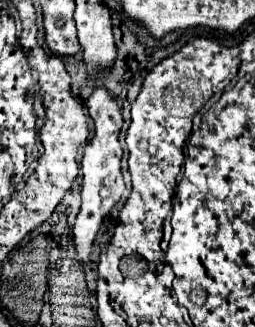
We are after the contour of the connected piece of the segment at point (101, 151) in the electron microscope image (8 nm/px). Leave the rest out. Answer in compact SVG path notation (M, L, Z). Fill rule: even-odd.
M96 85L92 95L86 101L88 113L94 119L94 137L86 145L84 157L82 157L82 207L74 223L74 245L78 251L80 261L90 261L92 243L94 237L104 221L104 217L110 213L110 209L120 201L124 193L124 181L120 171L120 159L122 159L122 145L118 141L120 127L122 127L122 111L116 103L116 99L110 95L110 91L102 85Z

